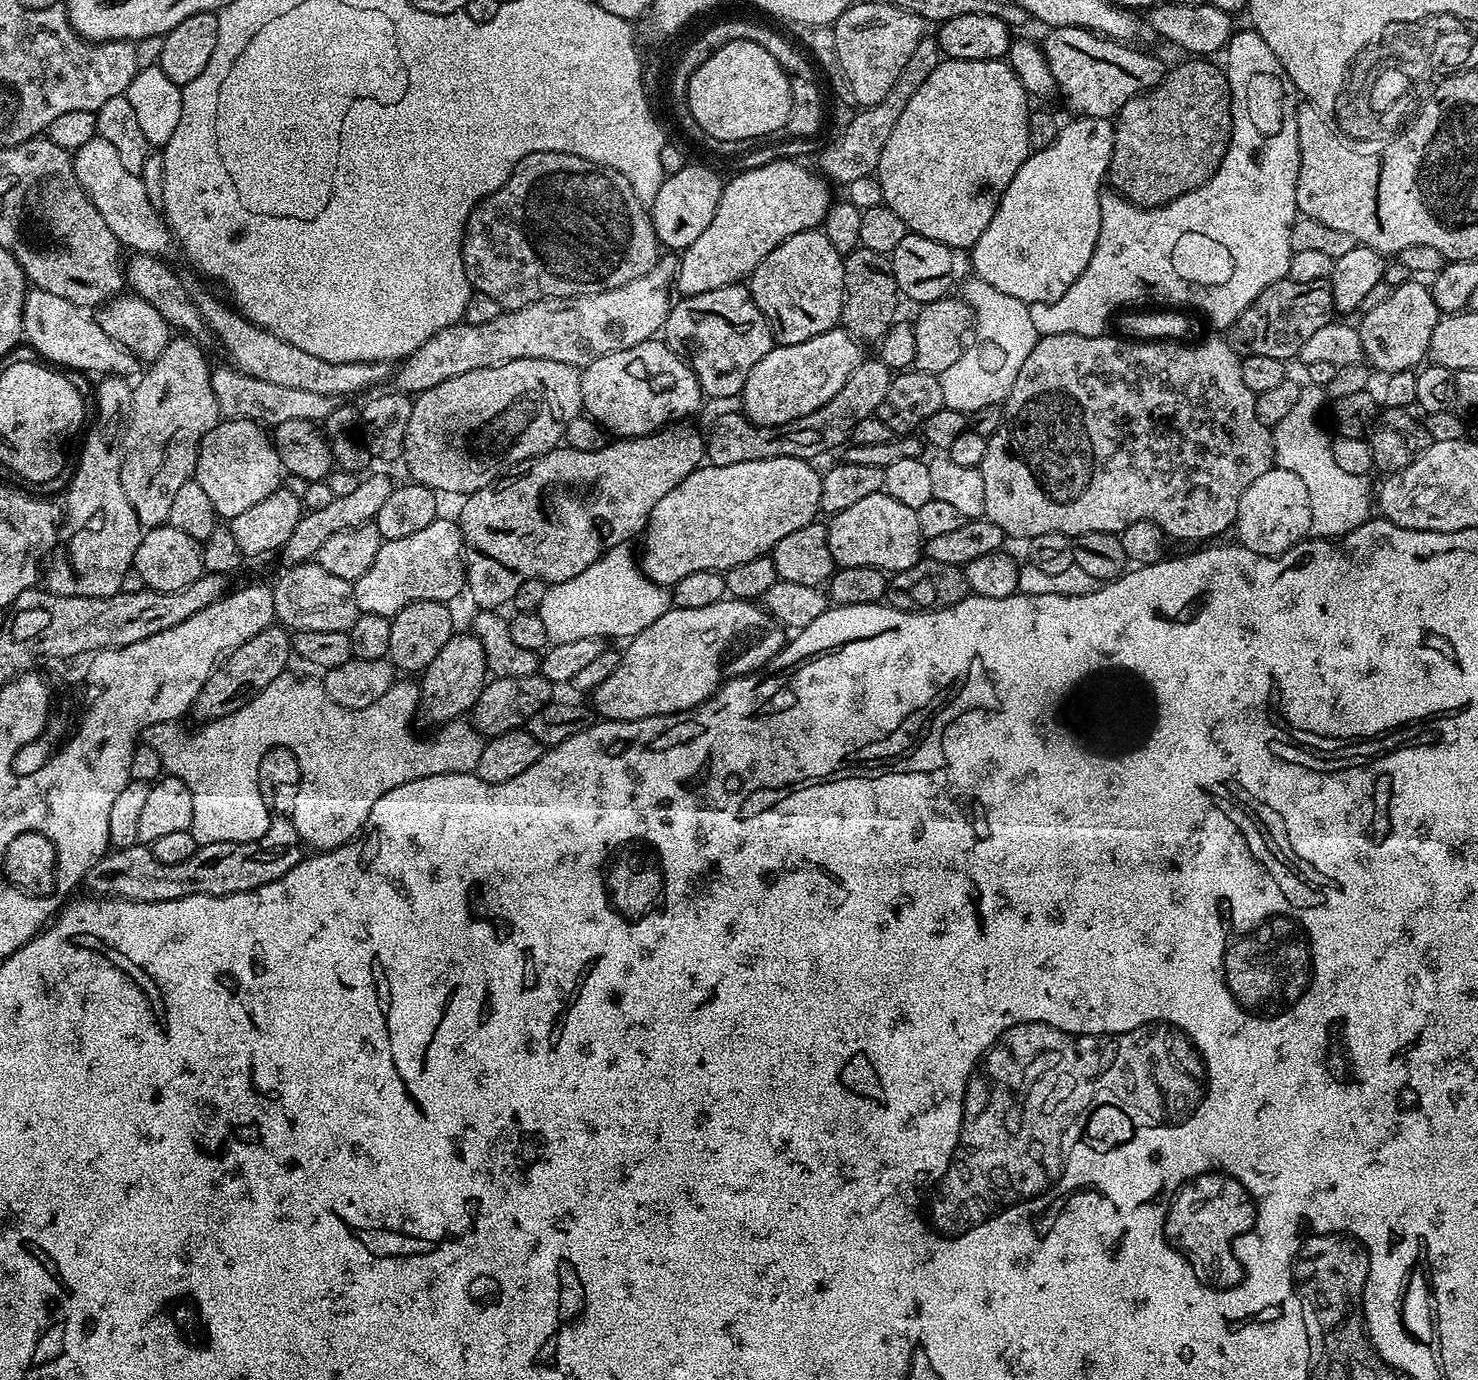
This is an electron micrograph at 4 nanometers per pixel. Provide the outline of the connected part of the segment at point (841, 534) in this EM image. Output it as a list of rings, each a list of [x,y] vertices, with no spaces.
[[[883,490],[861,498],[854,506],[835,513],[827,521],[828,545],[833,561],[841,568],[874,566],[895,574],[904,572],[922,556],[922,537],[916,509],[894,502]]]

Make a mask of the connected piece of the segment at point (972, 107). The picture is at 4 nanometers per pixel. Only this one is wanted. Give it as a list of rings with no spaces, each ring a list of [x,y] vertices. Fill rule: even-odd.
[[[944,58],[937,63],[936,68],[930,74],[930,78],[926,78],[926,82],[922,82],[922,86],[918,86],[918,90],[914,90],[910,102],[906,102],[906,110],[902,110],[902,118],[898,118],[894,130],[890,130],[890,138],[886,138],[886,146],[882,146],[882,158],[874,173],[875,179],[880,179],[880,192],[884,195],[882,197],[883,203],[890,210],[894,210],[894,214],[898,214],[898,218],[902,218],[902,222],[908,227],[909,233],[925,236],[934,242],[942,242],[946,247],[953,250],[959,250],[959,248],[971,249],[972,245],[978,242],[978,238],[982,238],[986,226],[990,226],[990,222],[994,218],[1001,196],[1010,186],[1014,174],[1018,174],[1024,160],[1030,155],[1032,142],[1028,129],[1028,117],[1030,115],[1028,103],[1030,103],[1028,91],[1022,86],[1022,82],[1016,76],[1016,71],[1013,70],[1011,64],[1003,59],[950,60]]]

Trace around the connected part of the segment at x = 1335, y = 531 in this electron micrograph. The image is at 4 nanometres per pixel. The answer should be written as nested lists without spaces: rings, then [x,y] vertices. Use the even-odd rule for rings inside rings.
[[[1311,383],[1301,387],[1294,410],[1290,410],[1290,414],[1276,424],[1272,434],[1272,451],[1275,463],[1298,474],[1309,491],[1311,535],[1316,538],[1343,538],[1358,526],[1368,523],[1368,511],[1374,508],[1374,504],[1368,501],[1369,481],[1362,476],[1346,474],[1346,470],[1334,462],[1332,440],[1320,425],[1324,400],[1326,392],[1323,387]]]

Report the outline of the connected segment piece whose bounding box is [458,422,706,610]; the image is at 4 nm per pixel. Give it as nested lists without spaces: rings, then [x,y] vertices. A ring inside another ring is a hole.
[[[676,422],[671,426],[665,427],[659,432],[652,433],[651,436],[633,436],[631,438],[620,438],[615,442],[609,442],[602,450],[593,452],[583,452],[574,450],[567,446],[557,446],[550,452],[544,452],[540,456],[527,461],[523,466],[517,467],[517,472],[509,471],[499,478],[480,488],[477,492],[471,493],[464,504],[464,509],[460,512],[458,523],[463,547],[466,549],[466,592],[472,595],[472,600],[480,610],[500,610],[503,604],[507,605],[514,598],[514,590],[522,586],[524,580],[542,580],[552,584],[560,584],[564,580],[574,578],[586,570],[586,566],[593,564],[599,556],[604,555],[609,548],[621,547],[631,536],[639,537],[648,527],[648,519],[652,517],[654,506],[670,494],[670,490],[678,487],[691,472],[701,467],[702,461],[706,456],[706,440],[692,422]]]

